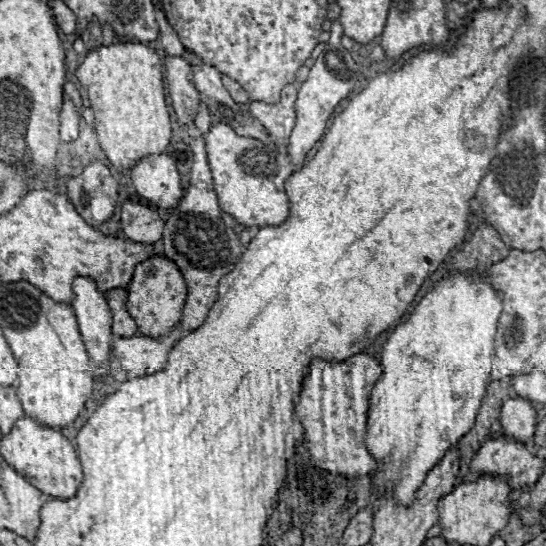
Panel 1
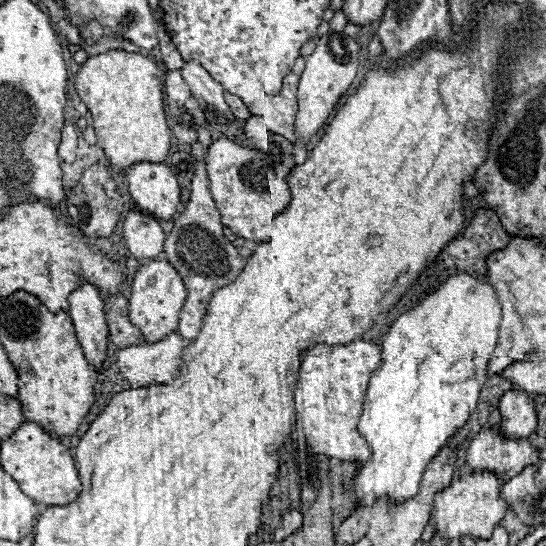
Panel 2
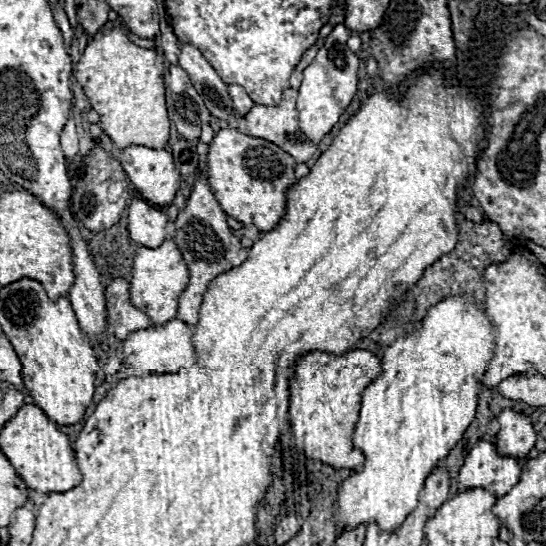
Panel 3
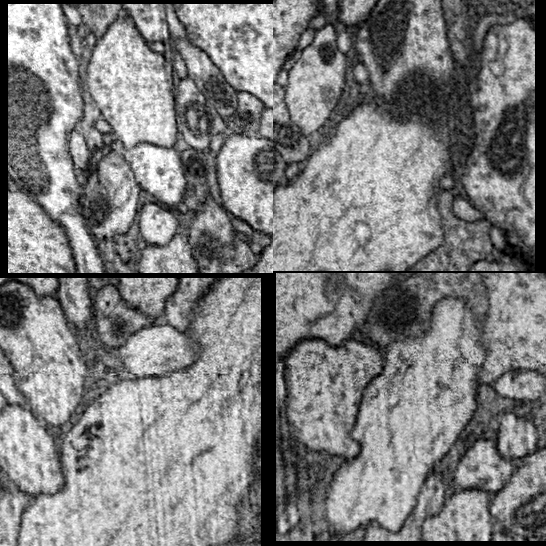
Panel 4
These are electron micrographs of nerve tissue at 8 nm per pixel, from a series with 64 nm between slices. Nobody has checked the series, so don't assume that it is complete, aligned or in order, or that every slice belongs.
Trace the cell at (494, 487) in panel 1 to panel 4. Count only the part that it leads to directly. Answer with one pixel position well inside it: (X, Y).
(465, 522)

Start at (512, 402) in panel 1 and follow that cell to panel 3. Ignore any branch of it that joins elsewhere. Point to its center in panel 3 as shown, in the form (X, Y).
(517, 439)

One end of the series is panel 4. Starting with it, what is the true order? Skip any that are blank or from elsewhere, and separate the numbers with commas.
4, 3, 2, 1

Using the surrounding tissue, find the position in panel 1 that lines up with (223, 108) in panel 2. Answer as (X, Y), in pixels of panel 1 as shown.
(224, 97)

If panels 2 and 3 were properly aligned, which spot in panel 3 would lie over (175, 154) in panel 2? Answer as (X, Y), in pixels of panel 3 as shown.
(176, 143)

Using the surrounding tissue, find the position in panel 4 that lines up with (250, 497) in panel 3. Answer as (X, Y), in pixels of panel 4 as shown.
(238, 502)

